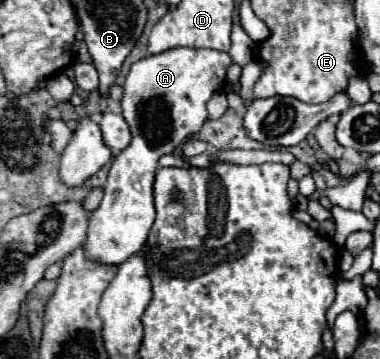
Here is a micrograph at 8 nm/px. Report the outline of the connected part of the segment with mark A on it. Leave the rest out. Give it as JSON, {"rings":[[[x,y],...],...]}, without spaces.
{"rings":[[[175,47],[157,55],[139,59],[129,69],[125,93],[121,99],[123,117],[131,127],[131,143],[115,159],[107,175],[101,205],[91,213],[87,241],[83,245],[87,257],[111,265],[121,265],[131,253],[137,253],[155,221],[153,181],[159,169],[159,157],[171,155],[187,139],[201,131],[209,119],[207,101],[213,93],[221,93],[227,85],[227,69],[233,63],[229,53],[217,49]]]}

